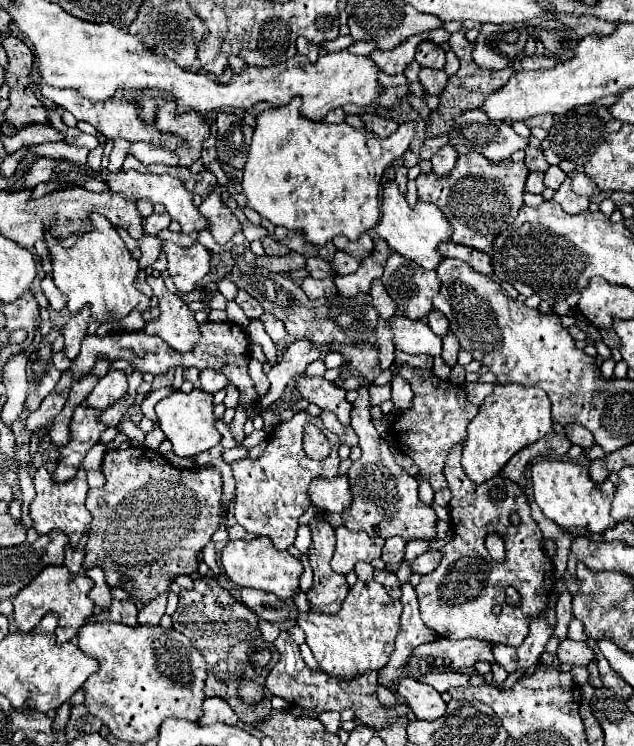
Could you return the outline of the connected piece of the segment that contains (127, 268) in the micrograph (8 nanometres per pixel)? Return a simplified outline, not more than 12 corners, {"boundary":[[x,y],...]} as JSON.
{"boundary":[[89,215],[65,249],[47,231],[53,281],[77,313],[121,319],[149,309],[123,239]]}

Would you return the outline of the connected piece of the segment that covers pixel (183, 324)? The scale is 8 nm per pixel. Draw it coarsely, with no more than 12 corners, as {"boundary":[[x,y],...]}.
{"boundary":[[147,283],[161,315],[143,331],[159,335],[175,351],[189,351],[199,325],[187,303],[165,287]]}

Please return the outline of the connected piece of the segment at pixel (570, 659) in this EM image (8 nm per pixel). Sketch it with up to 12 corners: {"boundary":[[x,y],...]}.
{"boundary":[[563,639],[559,663],[589,665],[595,657],[585,641]]}

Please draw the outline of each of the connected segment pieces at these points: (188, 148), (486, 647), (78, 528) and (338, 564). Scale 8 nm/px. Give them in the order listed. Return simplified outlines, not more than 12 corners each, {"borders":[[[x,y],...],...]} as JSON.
{"borders":[[[175,99],[157,103],[157,129],[177,135],[179,165],[201,157],[209,125],[195,111],[177,113]],[[437,639],[413,649],[413,657],[451,659],[455,667],[493,663],[491,643]],[[57,461],[37,469],[29,507],[39,535],[61,529],[75,547],[91,523],[85,469],[53,481]],[[337,527],[331,567],[347,575],[355,563],[381,557],[383,541]]]}

